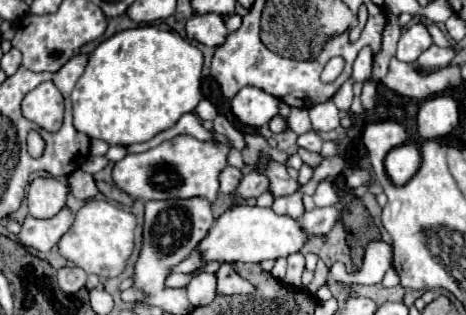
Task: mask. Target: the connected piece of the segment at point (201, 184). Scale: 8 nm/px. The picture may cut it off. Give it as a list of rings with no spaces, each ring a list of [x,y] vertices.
[[[177,135],[169,141],[163,141],[159,147],[149,149],[139,155],[127,155],[117,161],[113,167],[113,181],[133,199],[191,199],[203,197],[207,201],[215,201],[219,195],[219,175],[229,165],[227,155],[231,151],[231,143],[221,141],[199,141],[191,135]]]

